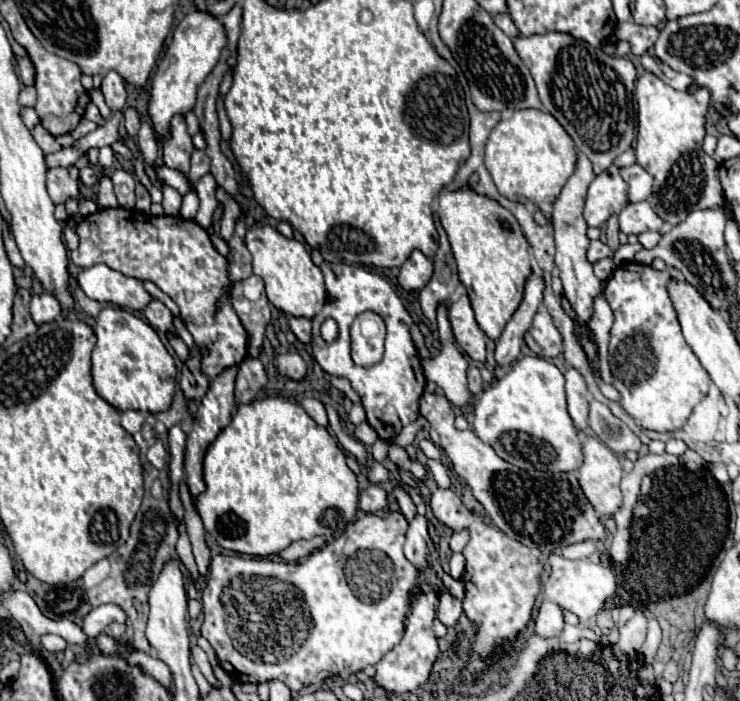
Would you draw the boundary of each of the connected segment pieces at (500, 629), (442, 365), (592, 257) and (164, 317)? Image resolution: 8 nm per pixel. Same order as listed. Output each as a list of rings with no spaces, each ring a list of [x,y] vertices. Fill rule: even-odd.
[[[436,486],[432,492],[430,508],[434,510],[434,516],[442,524],[450,526],[452,530],[460,530],[460,528],[470,530],[470,542],[464,548],[464,556],[466,556],[466,574],[462,578],[466,586],[464,612],[470,620],[478,624],[478,632],[474,636],[470,664],[468,668],[462,670],[462,676],[472,678],[474,672],[480,672],[484,668],[484,660],[490,658],[494,646],[508,646],[510,640],[530,620],[532,604],[540,590],[538,576],[542,568],[538,558],[530,552],[530,548],[508,538],[504,532],[486,526],[482,516],[464,508],[460,498],[452,490],[444,490]]]
[[[440,306],[440,310],[438,310],[438,330],[440,330],[440,338],[442,338],[442,350],[438,356],[422,360],[424,376],[426,376],[426,380],[436,382],[452,404],[464,406],[472,398],[472,394],[466,388],[468,362],[456,350],[456,342],[454,342],[450,324],[446,318],[444,306]]]
[[[600,240],[590,242],[590,248],[588,248],[588,262],[590,264],[596,264],[598,260],[608,258],[608,256],[612,256],[612,250],[604,242],[600,242]]]
[[[150,302],[146,308],[144,308],[144,316],[148,318],[150,326],[154,328],[160,328],[162,332],[166,330],[174,330],[172,328],[172,314],[170,310],[162,304],[162,302]]]

